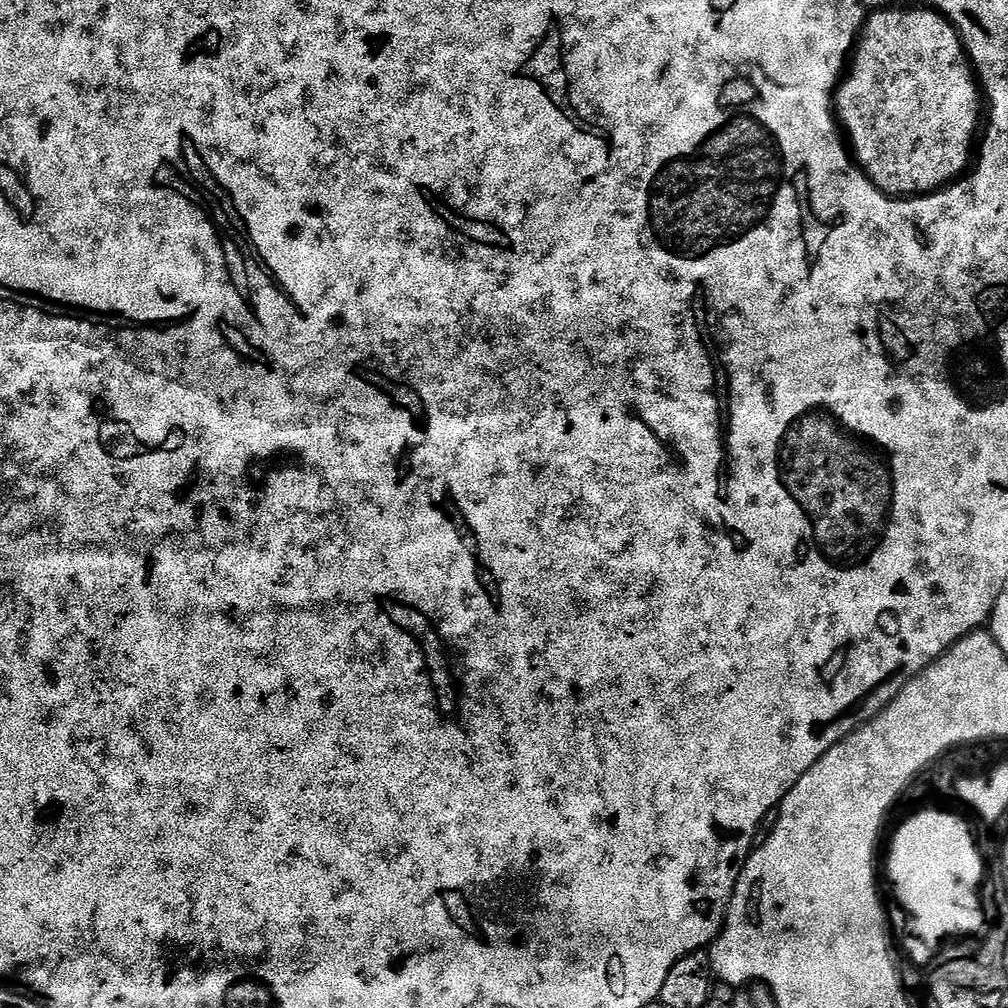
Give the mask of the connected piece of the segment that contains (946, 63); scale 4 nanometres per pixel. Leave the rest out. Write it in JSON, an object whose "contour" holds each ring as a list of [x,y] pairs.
{"contour":[[[893,6],[873,11],[864,24],[863,33],[850,57],[850,67],[834,93],[834,115],[858,167],[867,174],[868,181],[879,192],[885,192],[887,196],[897,198],[927,196],[933,192],[939,192],[942,188],[947,188],[949,184],[959,180],[969,171],[974,160],[974,145],[977,143],[978,133],[982,128],[982,89],[975,72],[972,71],[971,63],[964,51],[964,44],[960,41],[959,32],[941,12],[927,6],[921,6],[921,8]]]}

